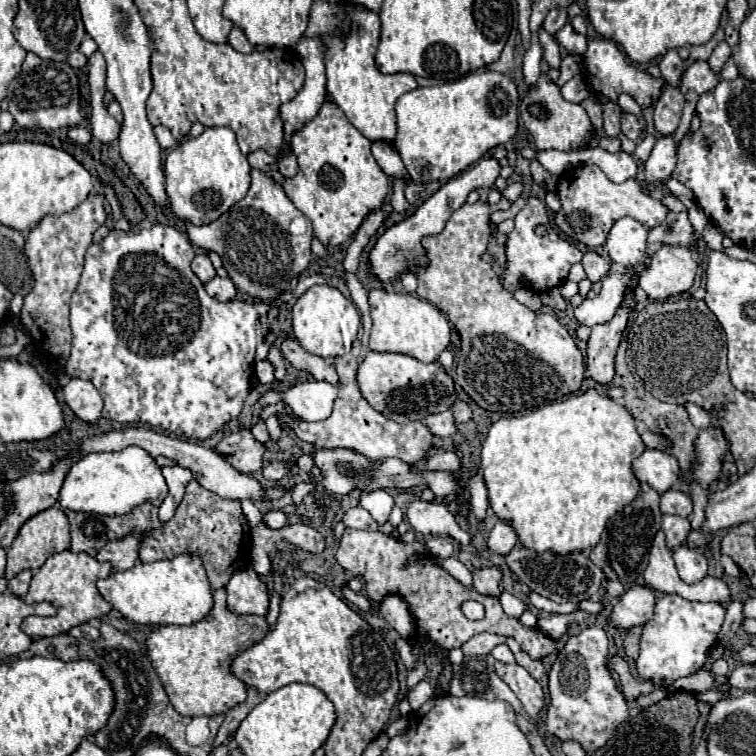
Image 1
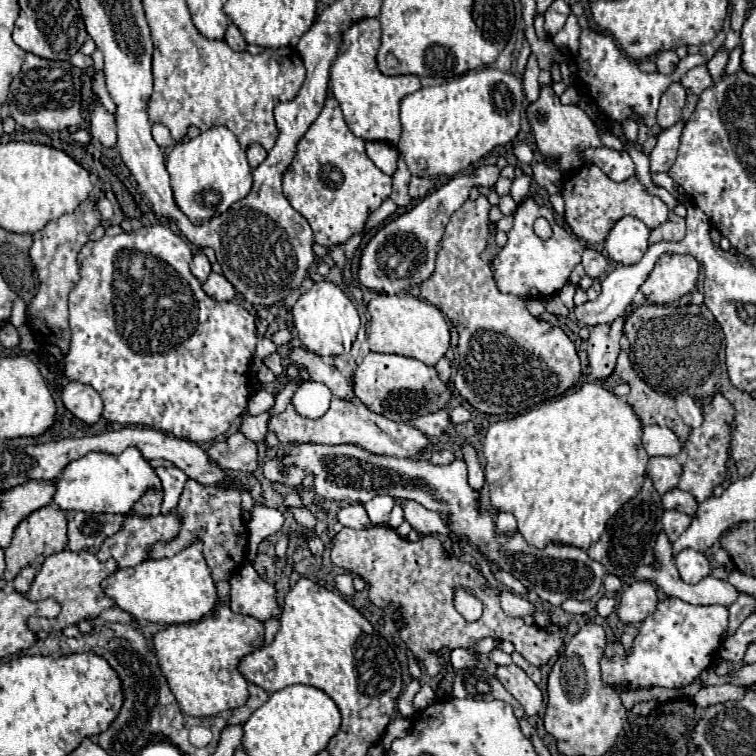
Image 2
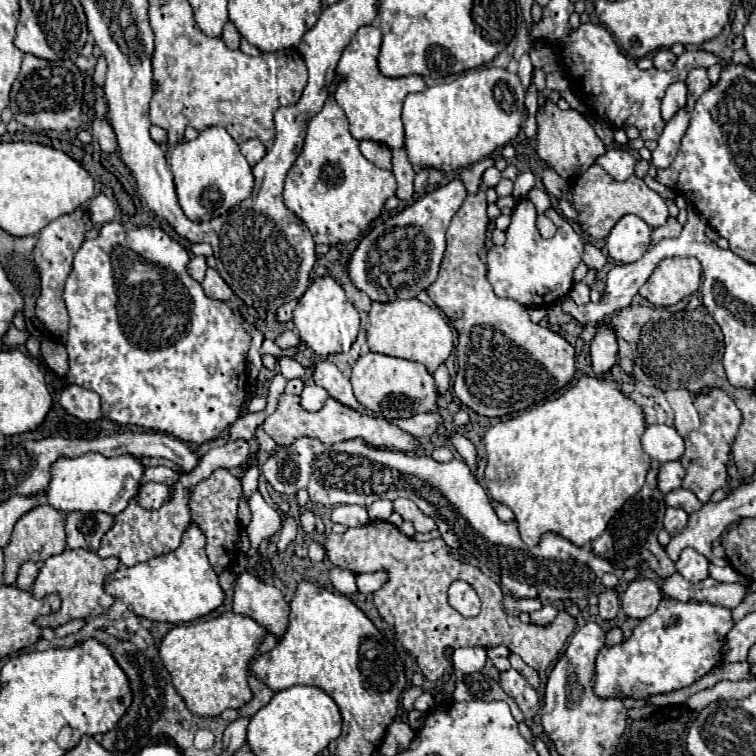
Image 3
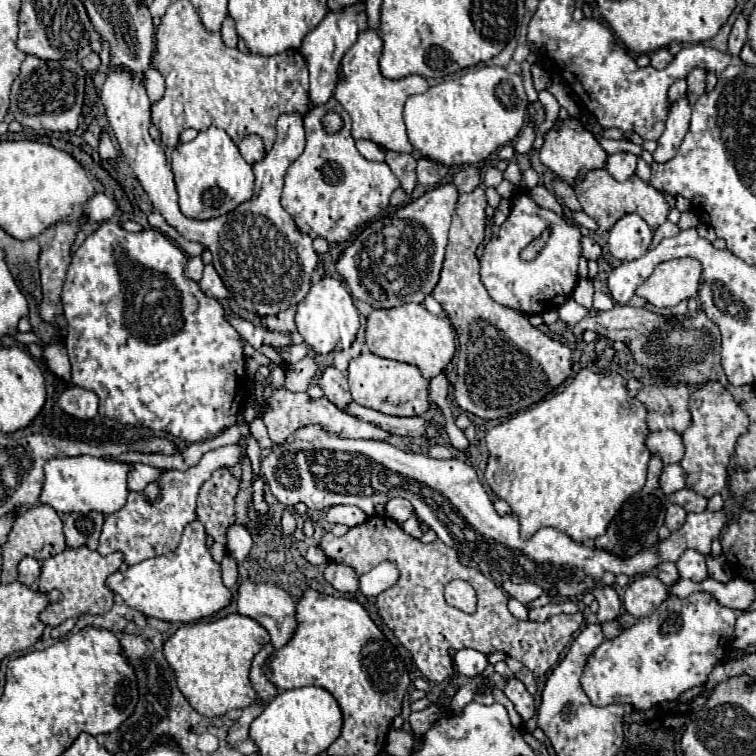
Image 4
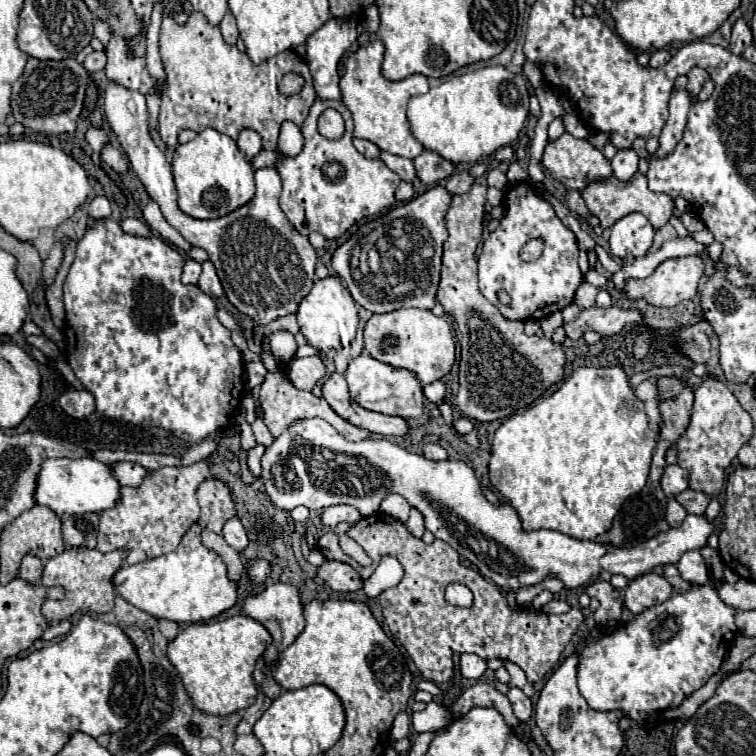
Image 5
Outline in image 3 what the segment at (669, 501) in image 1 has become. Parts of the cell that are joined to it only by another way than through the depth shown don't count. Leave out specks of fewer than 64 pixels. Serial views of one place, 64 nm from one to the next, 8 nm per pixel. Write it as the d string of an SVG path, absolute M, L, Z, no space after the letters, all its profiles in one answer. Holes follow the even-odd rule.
M678 488L678 490L672 490L666 494L666 504L668 506L674 506L674 508L682 508L686 510L688 514L692 512L698 512L702 508L702 502L698 502L696 494L686 490L686 488Z

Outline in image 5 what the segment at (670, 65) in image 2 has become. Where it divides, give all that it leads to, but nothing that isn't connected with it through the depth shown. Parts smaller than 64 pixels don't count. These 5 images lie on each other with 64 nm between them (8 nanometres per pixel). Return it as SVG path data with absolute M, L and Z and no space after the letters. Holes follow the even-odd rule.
M656 50L656 52L652 52L648 66L650 68L662 68L668 60L670 60L670 52L668 50Z

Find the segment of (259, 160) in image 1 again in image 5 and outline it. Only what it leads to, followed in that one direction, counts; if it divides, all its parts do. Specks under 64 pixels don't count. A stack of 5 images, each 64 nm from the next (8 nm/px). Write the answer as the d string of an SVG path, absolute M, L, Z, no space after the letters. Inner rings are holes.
M250 128L242 130L236 142L238 142L238 148L246 154L246 158L256 156L256 154L260 152L260 148L262 148L262 138L260 138L260 134L258 134L256 130L250 130Z

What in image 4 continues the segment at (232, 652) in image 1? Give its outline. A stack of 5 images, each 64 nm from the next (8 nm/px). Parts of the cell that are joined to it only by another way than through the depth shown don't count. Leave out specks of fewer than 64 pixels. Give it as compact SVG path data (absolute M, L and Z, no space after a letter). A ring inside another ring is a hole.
M230 614L230 616L222 618L222 620L212 622L210 628L206 628L206 630L190 630L190 624L180 626L174 632L174 636L170 640L166 640L166 644L164 644L164 656L166 656L168 664L172 666L172 670L176 672L178 688L188 698L188 702L192 704L192 708L198 710L202 716L214 718L214 716L226 714L228 710L246 708L246 706L250 706L256 700L256 690L252 688L250 678L248 678L250 664L252 664L252 658L268 642L270 642L270 636L268 636L268 632L258 622L254 622L248 616Z

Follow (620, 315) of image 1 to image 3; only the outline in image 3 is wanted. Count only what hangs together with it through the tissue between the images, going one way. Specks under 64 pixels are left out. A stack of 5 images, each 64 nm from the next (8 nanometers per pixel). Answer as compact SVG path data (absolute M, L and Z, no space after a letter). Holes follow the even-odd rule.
M608 326L596 330L596 336L590 344L590 356L592 356L592 368L596 374L604 374L614 366L618 358L618 342L614 332Z

